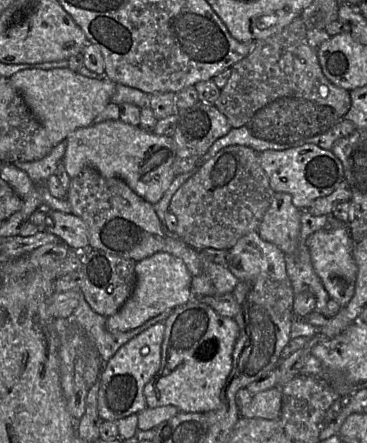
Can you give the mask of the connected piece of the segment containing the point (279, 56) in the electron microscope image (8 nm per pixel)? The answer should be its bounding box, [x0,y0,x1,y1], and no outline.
[214,16,351,128]

